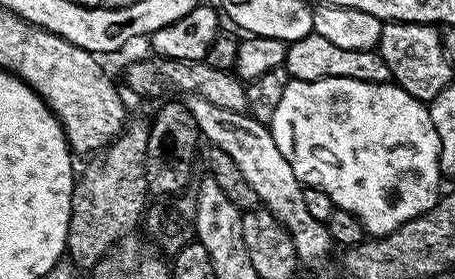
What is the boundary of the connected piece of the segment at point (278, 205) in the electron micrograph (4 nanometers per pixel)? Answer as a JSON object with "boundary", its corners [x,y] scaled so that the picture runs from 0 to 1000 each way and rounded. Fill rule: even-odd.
{"boundary":[[[415,348],[411,373],[433,444],[435,480],[448,502],[453,491],[466,530],[499,541],[499,556],[508,556],[508,573],[523,591],[525,613],[534,613],[543,656],[552,656],[567,724],[580,749],[596,756],[596,771],[604,771],[604,785],[613,785],[622,814],[631,814],[648,871],[655,939],[705,935],[723,903],[734,903],[736,882],[723,853],[712,792],[690,785],[675,742],[666,742],[662,645],[653,638],[648,613],[640,613],[640,584],[622,570],[622,541],[604,527],[593,452],[569,441],[545,401],[490,398],[490,384],[455,369],[455,355]]]}

